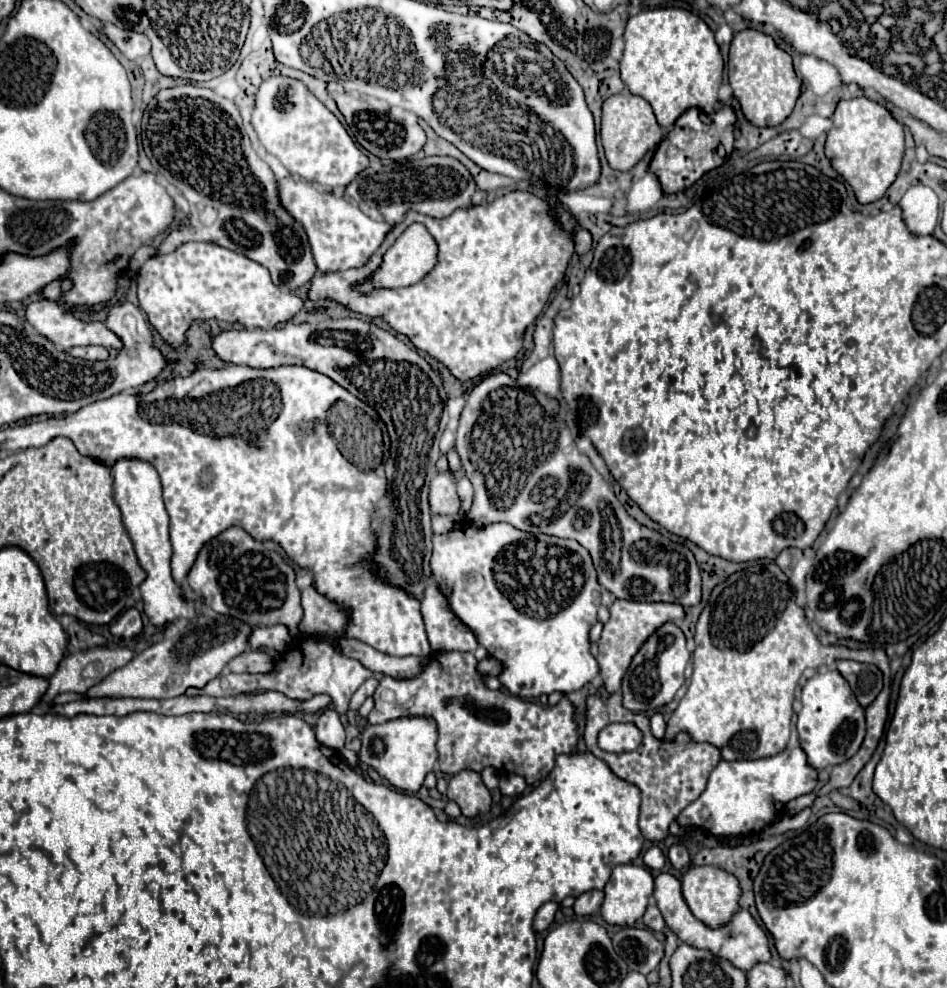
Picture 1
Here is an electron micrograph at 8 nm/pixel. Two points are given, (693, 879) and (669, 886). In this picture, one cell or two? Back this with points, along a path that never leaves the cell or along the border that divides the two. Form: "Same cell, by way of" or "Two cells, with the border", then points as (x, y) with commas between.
Two cells, with the border (680, 880), (683, 898), (691, 909), (693, 916), (709, 928), (719, 929), (727, 926), (740, 909)

